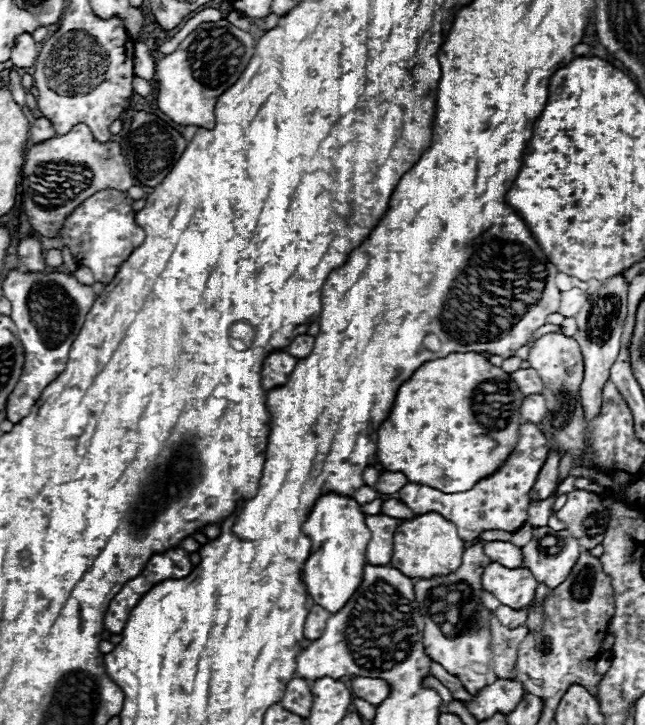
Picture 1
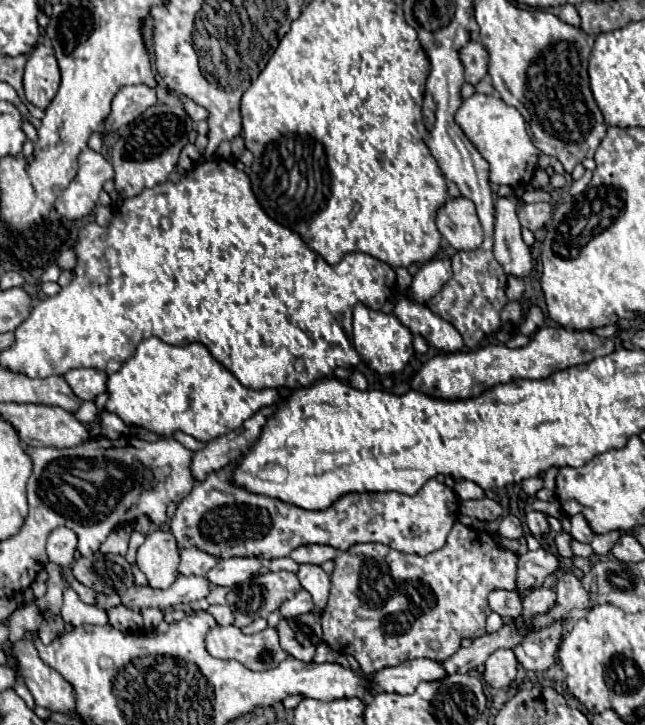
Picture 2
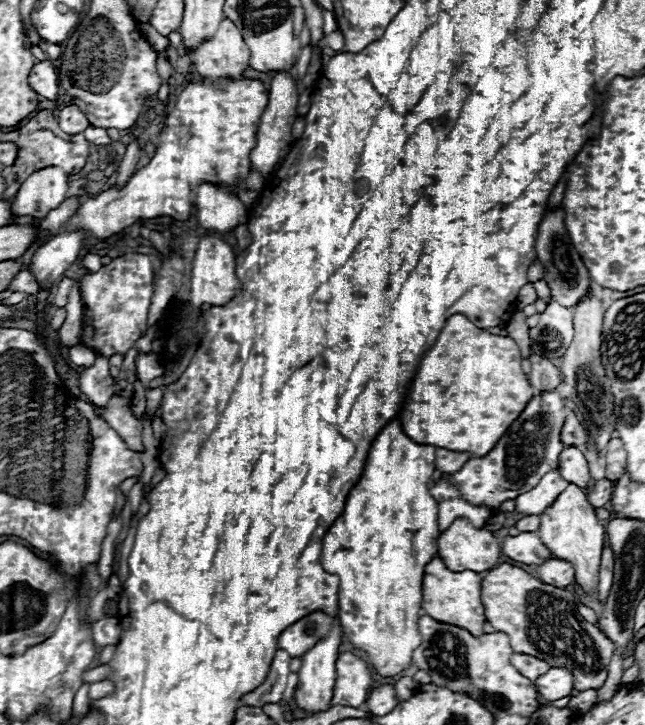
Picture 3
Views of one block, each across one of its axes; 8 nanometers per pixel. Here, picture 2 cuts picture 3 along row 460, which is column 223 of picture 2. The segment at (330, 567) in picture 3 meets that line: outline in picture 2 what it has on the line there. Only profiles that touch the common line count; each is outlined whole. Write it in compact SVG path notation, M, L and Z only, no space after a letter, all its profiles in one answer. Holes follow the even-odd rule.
M148 338L138 344L122 370L108 378L108 396L106 410L120 416L128 426L140 426L164 436L182 430L202 442L240 428L260 408L280 400L274 388L252 390L242 386L234 374L212 358L204 344L170 346L160 338Z

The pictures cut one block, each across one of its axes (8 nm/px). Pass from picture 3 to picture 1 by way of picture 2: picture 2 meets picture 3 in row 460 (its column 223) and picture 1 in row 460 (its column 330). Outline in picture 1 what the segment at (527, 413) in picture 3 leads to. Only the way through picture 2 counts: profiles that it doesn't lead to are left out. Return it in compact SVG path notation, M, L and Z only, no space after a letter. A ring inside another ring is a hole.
M522 424L518 428L518 442L508 456L508 460L488 478L482 478L474 488L466 492L454 492L454 494L444 494L438 492L436 488L426 488L418 484L406 484L406 488L400 488L396 498L402 500L414 514L418 512L438 512L446 516L456 528L458 536L462 536L464 542L476 540L480 532L484 530L504 530L504 532L516 532L526 524L528 518L528 492L536 484L536 478L548 460L550 444L544 438L544 434L534 426L534 424Z

